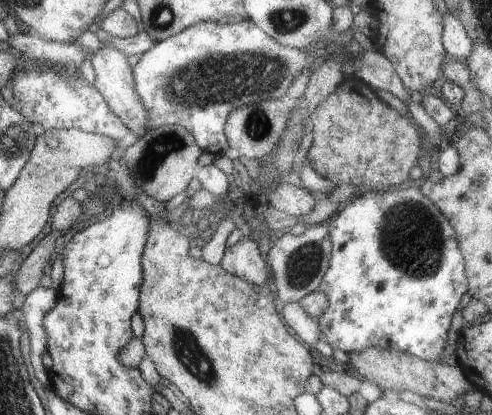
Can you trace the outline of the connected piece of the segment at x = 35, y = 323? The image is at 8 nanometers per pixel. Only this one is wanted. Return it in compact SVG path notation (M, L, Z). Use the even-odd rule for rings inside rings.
M38 285L26 295L20 310L23 313L23 323L28 331L29 359L33 369L35 369L35 377L41 375L41 371L43 371L41 355L46 351L47 334L42 319L44 314L53 307L57 294L53 288L44 288Z

